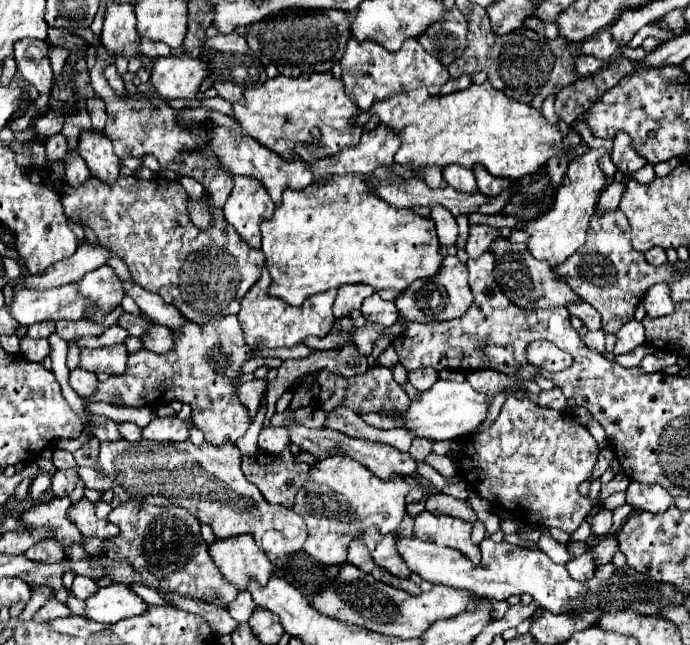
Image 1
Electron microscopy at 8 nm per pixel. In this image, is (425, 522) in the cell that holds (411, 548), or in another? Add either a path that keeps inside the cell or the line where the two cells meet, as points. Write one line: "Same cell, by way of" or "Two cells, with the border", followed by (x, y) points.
Two cells, with the border (414, 536), (420, 540), (432, 541), (440, 546), (459, 550), (473, 562), (474, 566), (479, 565), (482, 561), (480, 545)

